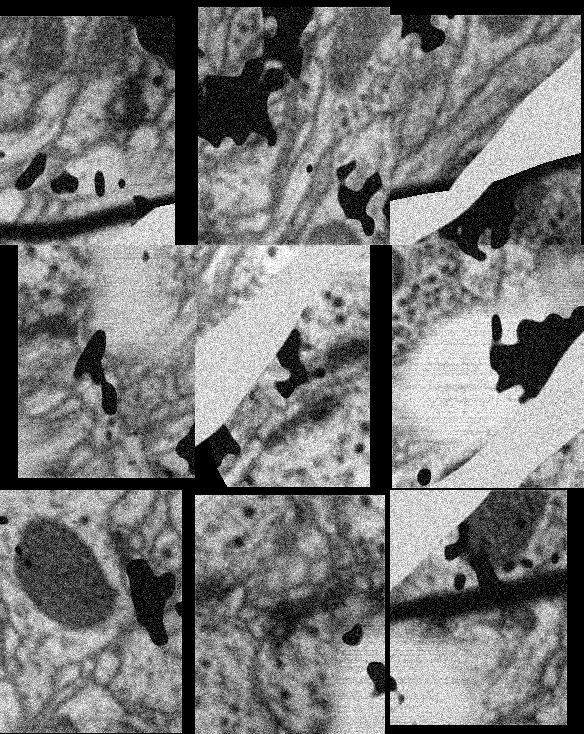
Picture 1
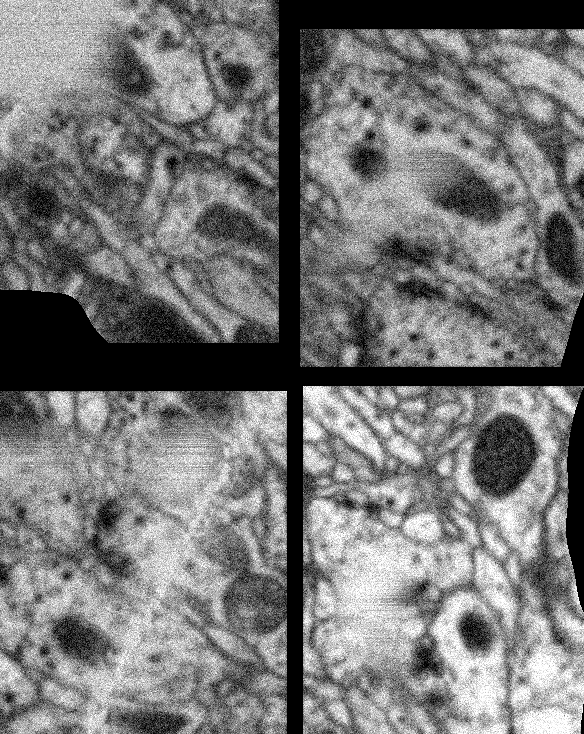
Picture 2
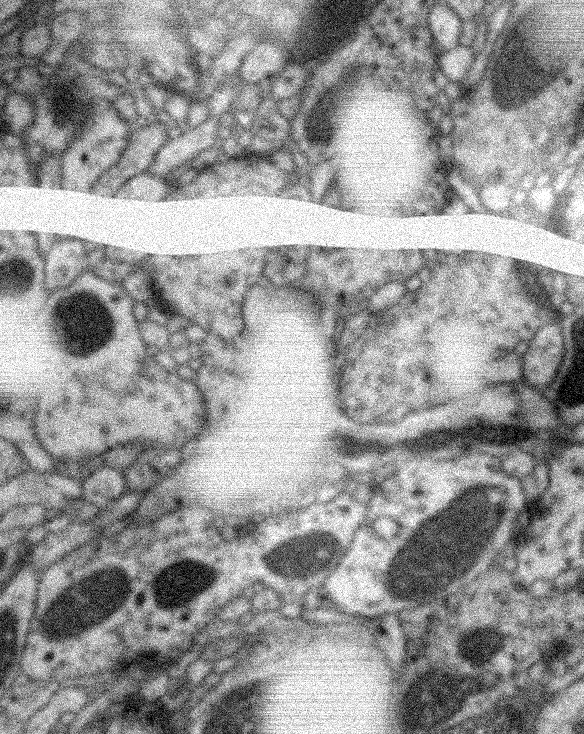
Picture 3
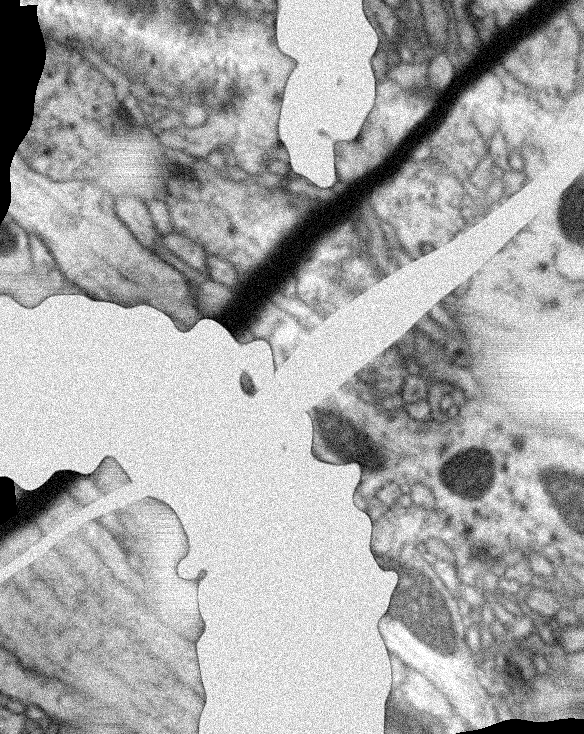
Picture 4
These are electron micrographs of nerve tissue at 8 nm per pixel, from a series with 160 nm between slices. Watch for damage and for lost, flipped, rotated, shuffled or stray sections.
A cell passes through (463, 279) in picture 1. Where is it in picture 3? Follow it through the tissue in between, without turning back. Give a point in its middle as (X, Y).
(445, 27)

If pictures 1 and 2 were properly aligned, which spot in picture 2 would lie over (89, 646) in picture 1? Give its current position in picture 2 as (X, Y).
(483, 530)

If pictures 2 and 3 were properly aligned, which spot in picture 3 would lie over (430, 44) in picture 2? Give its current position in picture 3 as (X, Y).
(130, 479)

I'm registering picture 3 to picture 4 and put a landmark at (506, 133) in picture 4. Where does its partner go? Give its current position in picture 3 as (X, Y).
(146, 272)

